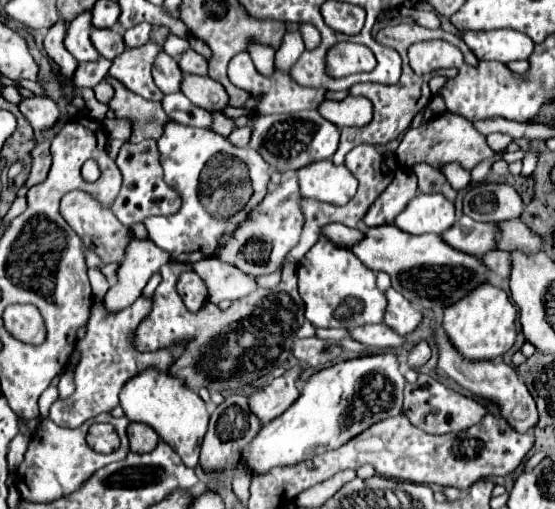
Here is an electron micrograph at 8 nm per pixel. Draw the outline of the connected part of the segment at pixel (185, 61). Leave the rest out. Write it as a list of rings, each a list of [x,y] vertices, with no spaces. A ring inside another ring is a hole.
[[[186,49],[182,55],[180,55],[180,61],[178,61],[180,69],[184,73],[194,73],[194,75],[206,75],[206,59],[202,55],[198,55],[196,51],[192,49]]]

